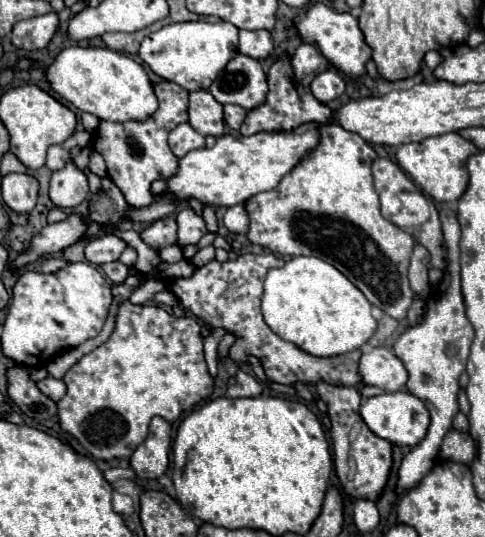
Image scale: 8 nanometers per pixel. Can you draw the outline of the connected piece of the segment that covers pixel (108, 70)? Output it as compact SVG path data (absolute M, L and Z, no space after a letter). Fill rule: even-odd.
M72 45L62 49L56 59L46 67L46 79L50 87L76 109L88 111L106 121L130 121L146 119L158 107L152 83L140 63L132 57L112 51L108 47L80 47Z

